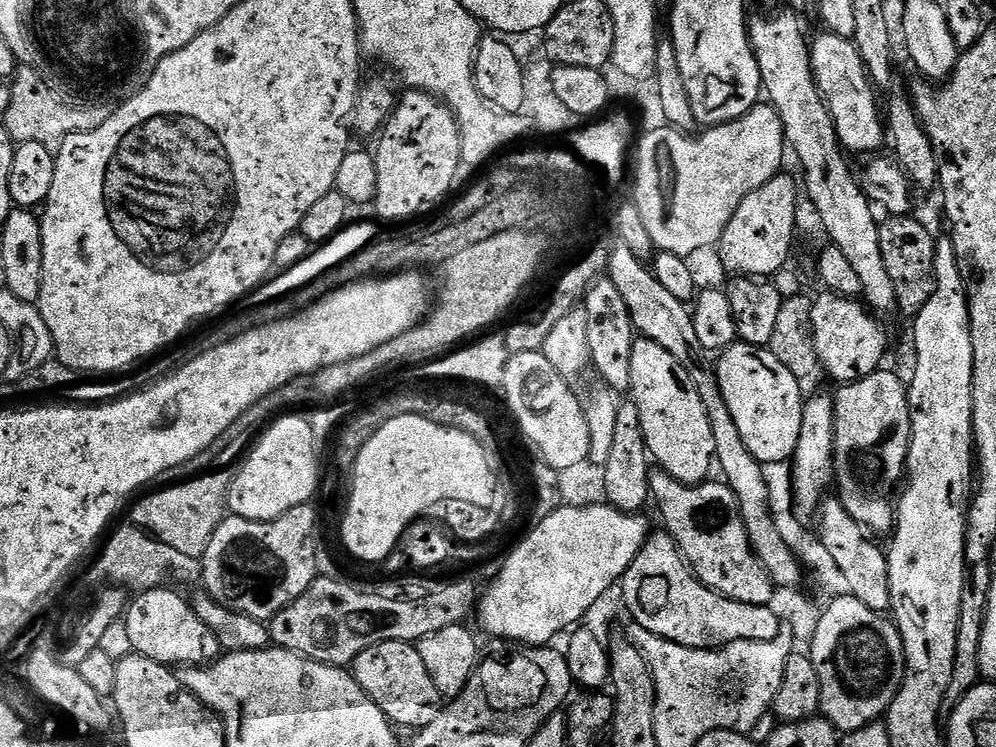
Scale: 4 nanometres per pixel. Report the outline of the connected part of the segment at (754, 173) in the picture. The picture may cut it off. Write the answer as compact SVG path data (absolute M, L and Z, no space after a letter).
M761 102L761 103L757 104L756 107L749 110L749 112L747 114L745 114L741 120L732 120L728 124L717 124L717 125L709 127L707 130L704 130L701 132L704 132L701 134L701 136L692 136L692 135L696 135L696 134L689 134L687 131L684 131L684 130L678 129L678 128L674 128L671 126L667 126L660 130L654 130L653 132L645 131L642 135L643 137L640 140L640 145L637 146L637 144L636 144L635 148L634 148L634 154L635 154L635 150L636 150L636 197L634 197L634 203L636 205L636 209L638 210L638 214L642 218L642 221L645 222L646 231L648 234L650 234L650 238L653 240L655 247L657 249L659 249L659 251L669 252L670 254L683 256L685 258L692 255L694 250L701 249L702 246L719 245L720 239L722 238L722 234L724 233L724 231L726 230L726 226L730 222L730 218L734 218L734 214L738 210L738 206L742 206L742 202L744 201L744 199L747 198L747 196L749 196L754 190L758 190L762 186L766 186L766 182L770 182L776 176L781 175L783 168L780 168L780 167L782 167L784 164L784 150L786 151L786 141L785 141L785 136L784 136L783 124L780 121L779 114L775 111L775 109L772 107L772 105L768 102Z

